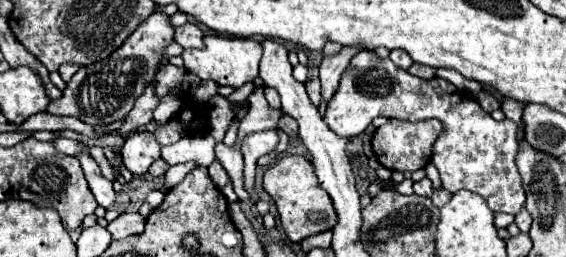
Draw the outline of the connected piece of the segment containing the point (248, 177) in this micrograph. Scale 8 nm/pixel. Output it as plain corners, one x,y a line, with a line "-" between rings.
264,129
258,133
250,133
242,139
242,155
244,155
244,188
252,197
256,197
254,191
255,174
258,157
268,155
276,149
280,137
278,129

